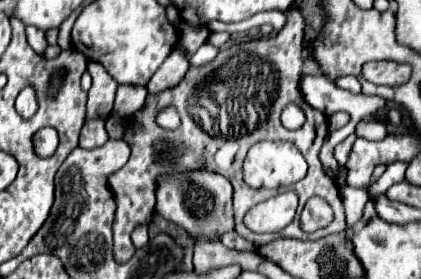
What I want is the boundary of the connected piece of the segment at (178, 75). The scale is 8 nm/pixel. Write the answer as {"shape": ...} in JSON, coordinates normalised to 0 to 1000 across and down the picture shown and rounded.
{"shape":[[[428,151],[423,165],[399,194],[399,208],[385,222],[385,237],[371,251],[371,265],[352,287],[347,315],[352,315],[352,337],[380,337],[390,330],[394,315],[413,315],[423,308],[442,272],[447,258],[447,215],[428,172]]]}

